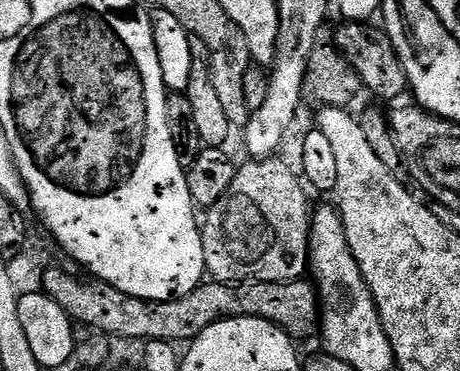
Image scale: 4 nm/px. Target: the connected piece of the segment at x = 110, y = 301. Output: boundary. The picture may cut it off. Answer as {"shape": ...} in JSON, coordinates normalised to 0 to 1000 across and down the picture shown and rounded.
{"shape":[[[109,717],[93,739],[91,779],[130,836],[139,836],[152,849],[154,865],[191,879],[209,879],[230,906],[254,911],[267,906],[274,916],[300,916],[315,922],[322,916],[354,916],[367,927],[387,933],[398,922],[424,916],[452,879],[470,868],[487,868],[504,857],[574,857],[591,868],[617,900],[626,900],[633,916],[654,922],[674,903],[689,898],[696,884],[696,844],[691,836],[691,792],[672,752],[659,749],[635,760],[557,760],[541,765],[476,765],[472,760],[441,760],[433,765],[417,792],[400,792],[380,809],[307,809],[272,798],[261,782],[252,782],[241,765],[224,765],[211,749],[185,749],[176,755],[170,744],[150,744],[143,733],[133,733],[120,717]]]}

